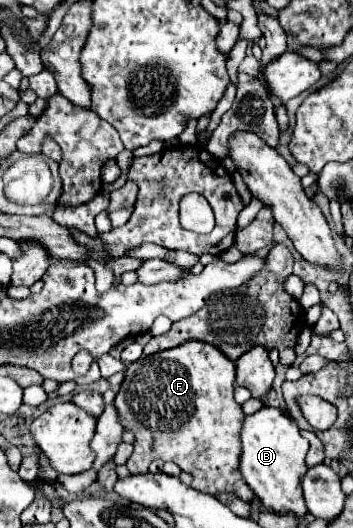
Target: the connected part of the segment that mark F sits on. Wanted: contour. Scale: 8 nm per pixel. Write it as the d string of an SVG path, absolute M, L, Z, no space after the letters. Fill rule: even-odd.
M185 341L183 345L177 345L173 349L165 349L133 361L125 371L125 379L115 397L121 425L125 425L125 429L131 429L135 435L133 455L125 463L127 469L131 473L145 473L153 459L173 461L183 471L193 475L193 487L203 493L217 495L225 491L237 495L243 501L253 501L255 493L239 473L239 431L245 413L233 399L233 387L235 363L219 349L215 349L215 345L205 345L205 341Z

